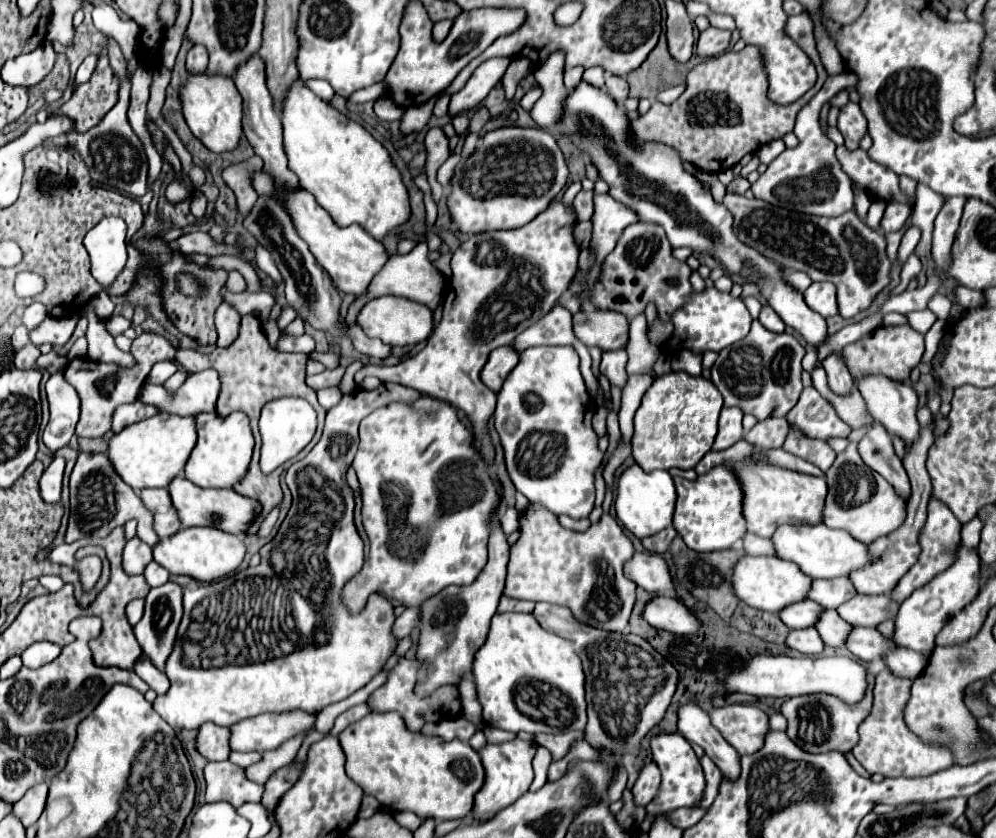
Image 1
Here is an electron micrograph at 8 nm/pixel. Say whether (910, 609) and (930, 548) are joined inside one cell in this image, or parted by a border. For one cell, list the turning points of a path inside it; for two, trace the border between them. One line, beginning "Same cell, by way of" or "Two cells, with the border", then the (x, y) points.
Two cells, with the border (900, 604), (915, 589), (926, 585), (932, 578), (935, 578), (937, 573), (942, 573), (947, 569), (953, 560), (951, 551), (961, 543)

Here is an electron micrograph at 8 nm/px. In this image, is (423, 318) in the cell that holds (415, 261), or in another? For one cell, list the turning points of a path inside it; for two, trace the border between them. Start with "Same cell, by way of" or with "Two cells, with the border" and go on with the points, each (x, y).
Two cells, with the border (356, 320), (358, 312), (371, 299), (385, 295), (406, 297), (407, 299), (417, 301), (417, 303), (427, 305), (429, 309), (434, 310)

